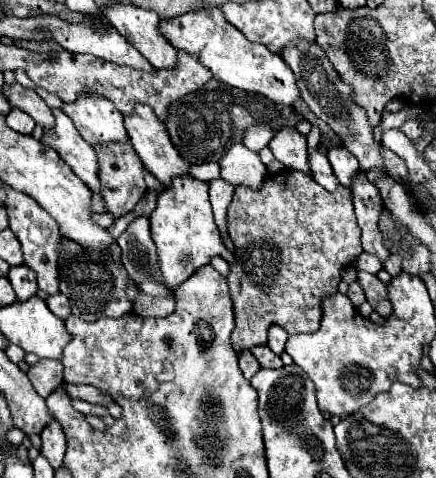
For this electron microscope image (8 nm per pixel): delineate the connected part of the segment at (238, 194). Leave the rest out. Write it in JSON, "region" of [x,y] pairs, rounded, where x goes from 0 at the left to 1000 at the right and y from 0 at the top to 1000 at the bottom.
{"region":[[[690,356],[617,364],[608,385],[589,397],[557,393],[557,385],[539,393],[539,410],[521,448],[521,481],[539,510],[539,540],[521,577],[539,644],[539,686],[530,695],[530,720],[539,736],[603,724],[612,715],[612,690],[626,678],[644,682],[663,699],[722,695],[741,661],[741,623],[773,611],[787,561],[810,552],[814,540],[833,527],[805,397],[773,389],[773,397],[750,402]]]}

